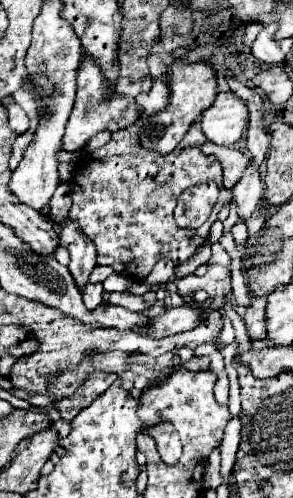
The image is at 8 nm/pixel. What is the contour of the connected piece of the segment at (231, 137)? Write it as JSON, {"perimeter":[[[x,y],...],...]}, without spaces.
{"perimeter":[[[219,93],[213,105],[201,113],[201,131],[211,143],[229,147],[243,137],[247,117],[247,105],[235,93]]]}

